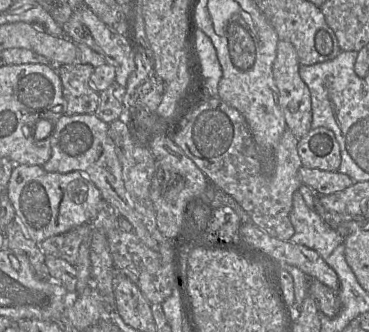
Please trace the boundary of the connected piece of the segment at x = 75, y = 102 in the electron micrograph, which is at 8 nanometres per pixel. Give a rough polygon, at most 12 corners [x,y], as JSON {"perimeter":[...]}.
{"perimeter":[[62,64],[65,115],[94,114],[99,93],[90,64]]}

